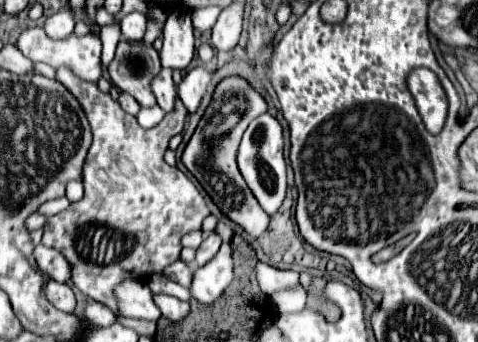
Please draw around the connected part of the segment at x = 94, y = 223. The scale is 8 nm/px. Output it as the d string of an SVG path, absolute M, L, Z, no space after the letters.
M56 71L56 79L78 99L82 105L90 127L92 127L92 147L86 157L84 167L84 197L68 209L52 215L46 219L42 245L54 247L64 253L64 257L70 261L72 271L80 271L80 285L76 285L86 297L108 305L116 313L116 301L114 301L114 287L122 283L128 277L140 279L150 277L154 273L162 273L162 269L180 257L180 239L190 233L198 231L202 227L204 217L210 213L204 196L198 191L194 183L176 167L170 167L164 161L164 153L168 149L168 141L178 135L186 121L186 107L180 99L176 99L176 109L166 113L164 121L152 129L142 129L136 123L134 115L128 115L118 101L114 101L110 95L102 93L96 83L86 83L82 79L74 79L70 71Z

